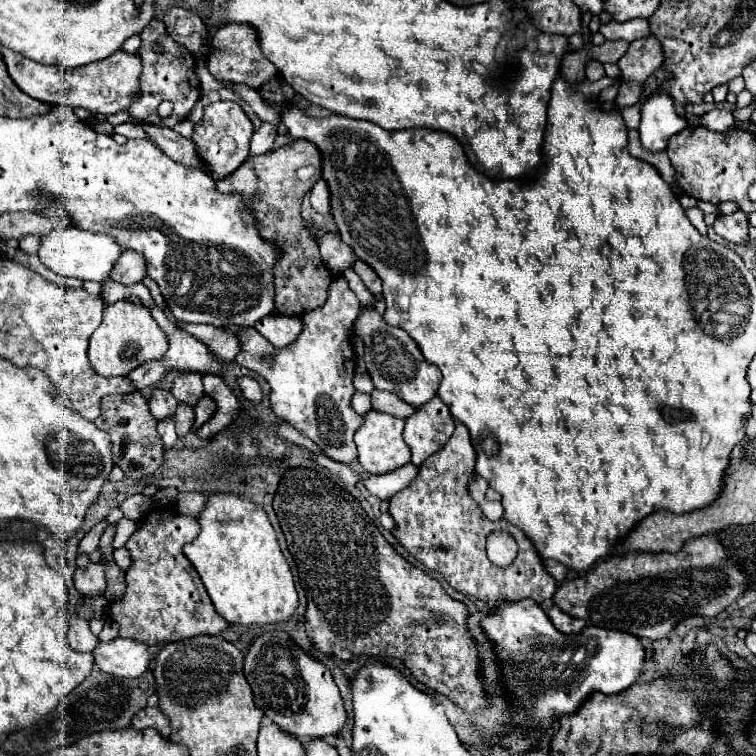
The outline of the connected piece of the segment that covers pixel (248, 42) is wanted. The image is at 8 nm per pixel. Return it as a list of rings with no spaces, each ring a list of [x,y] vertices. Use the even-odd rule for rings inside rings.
[[[228,23],[220,27],[212,37],[212,53],[208,55],[208,71],[218,81],[232,81],[232,83],[244,83],[248,87],[258,89],[264,85],[272,75],[276,75],[276,67],[262,55],[260,39],[256,35],[256,29],[248,23]]]

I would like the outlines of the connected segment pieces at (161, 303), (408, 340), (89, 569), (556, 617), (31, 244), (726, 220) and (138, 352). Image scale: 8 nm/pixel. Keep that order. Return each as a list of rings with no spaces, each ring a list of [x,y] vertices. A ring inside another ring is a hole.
[[[146,277],[146,279],[144,279],[144,285],[150,289],[150,293],[152,293],[152,299],[156,301],[156,305],[158,305],[158,307],[162,307],[162,309],[166,309],[168,305],[166,305],[166,301],[164,301],[164,297],[162,297],[162,293],[160,293],[158,285],[156,285],[156,283],[154,283],[150,277]]]
[[[364,311],[362,315],[358,315],[354,325],[356,325],[356,335],[364,337],[366,345],[364,361],[376,389],[396,393],[402,401],[406,401],[412,407],[422,407],[436,395],[442,373],[436,365],[430,365],[424,359],[418,343],[404,329],[386,325],[376,311]]]
[[[106,561],[88,563],[86,567],[78,567],[74,573],[74,587],[80,595],[100,597],[106,591]]]
[[[552,605],[552,609],[548,611],[548,617],[552,619],[554,627],[556,627],[558,631],[566,633],[566,635],[570,635],[570,633],[580,633],[580,631],[582,631],[582,627],[584,627],[584,621],[570,617],[568,613],[560,611],[556,605]]]
[[[28,235],[28,237],[20,239],[20,249],[28,255],[36,255],[38,247],[40,247],[40,239],[36,235]]]
[[[740,209],[732,215],[720,215],[714,223],[714,231],[730,243],[748,243],[748,217]]]
[[[118,301],[106,307],[100,327],[92,333],[90,347],[88,347],[88,359],[94,371],[102,377],[128,375],[142,363],[160,357],[164,349],[168,349],[168,337],[160,329],[160,325],[152,319],[150,309],[142,303],[136,305],[130,301]]]

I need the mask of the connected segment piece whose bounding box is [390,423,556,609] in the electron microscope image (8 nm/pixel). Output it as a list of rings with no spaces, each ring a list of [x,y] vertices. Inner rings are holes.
[[[456,423],[448,443],[428,457],[424,465],[420,465],[416,481],[390,499],[390,515],[396,521],[392,535],[426,569],[438,571],[456,591],[472,595],[488,603],[492,609],[506,601],[514,603],[522,599],[534,599],[536,603],[544,603],[552,599],[556,581],[544,571],[538,551],[522,533],[522,529],[508,523],[506,519],[498,523],[490,521],[476,501],[470,499],[466,483],[470,471],[474,471],[474,461],[476,453],[470,443],[470,433],[466,425]],[[496,529],[510,533],[518,543],[518,555],[508,567],[498,567],[486,557],[486,539]]]

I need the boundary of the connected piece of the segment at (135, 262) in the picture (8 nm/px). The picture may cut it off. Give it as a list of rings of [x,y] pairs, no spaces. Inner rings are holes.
[[[124,251],[116,261],[110,279],[122,285],[134,285],[146,277],[146,259],[136,251]]]

